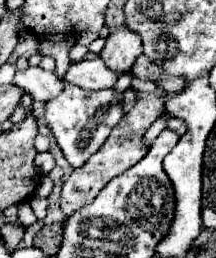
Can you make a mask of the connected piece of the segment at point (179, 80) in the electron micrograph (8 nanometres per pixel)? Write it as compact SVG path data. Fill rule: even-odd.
M163 74L163 90L167 92L177 92L185 86L185 76L173 76L173 74Z

